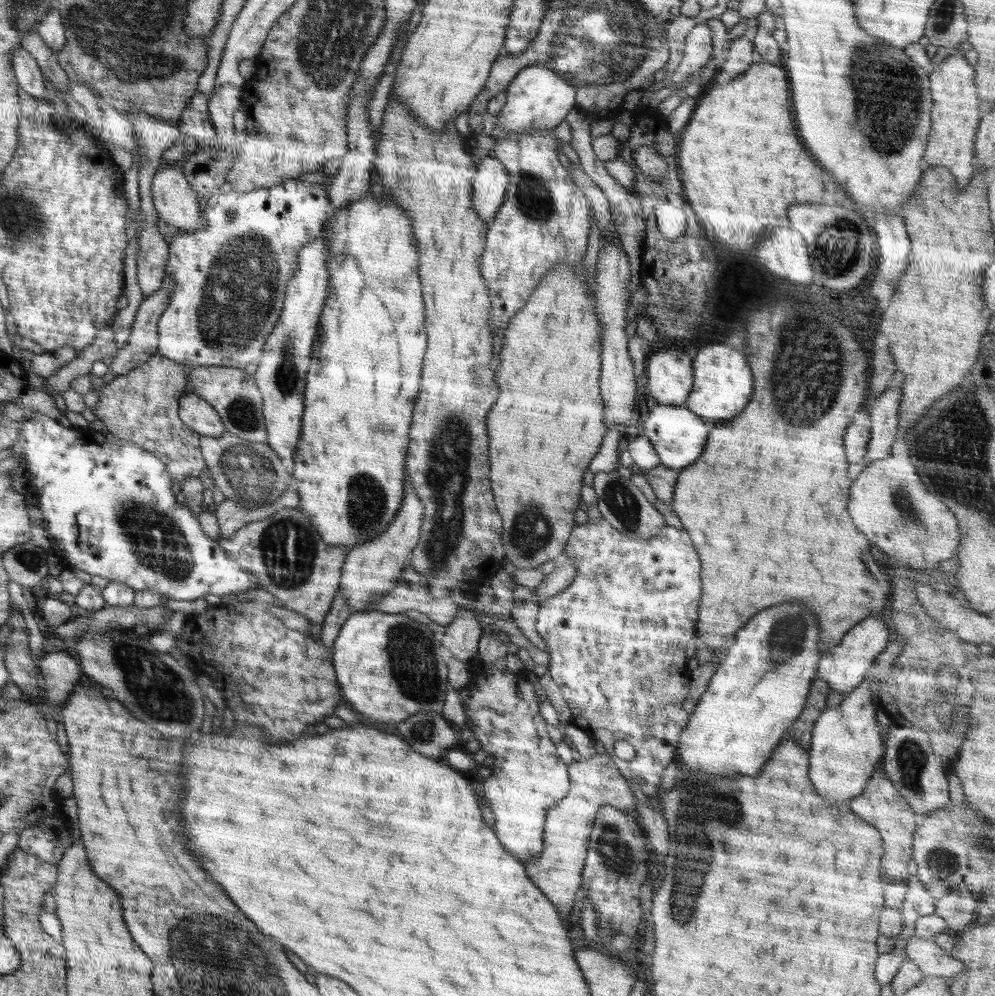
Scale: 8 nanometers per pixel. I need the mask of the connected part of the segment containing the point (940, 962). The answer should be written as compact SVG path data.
M907 940L904 950L906 958L913 960L924 976L936 975L946 979L967 970L961 960L952 958L952 955L943 951L933 940Z

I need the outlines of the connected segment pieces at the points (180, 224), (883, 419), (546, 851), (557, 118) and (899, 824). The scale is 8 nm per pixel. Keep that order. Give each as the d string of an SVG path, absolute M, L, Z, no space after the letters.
M178 167L161 168L151 181L153 206L157 210L159 218L165 220L168 225L185 231L185 233L195 232L201 228L199 224L200 206L198 206L198 198L196 198L197 191L198 189L190 187L182 170Z
M888 388L879 394L871 406L871 439L863 458L864 465L869 462L888 458L892 444L899 430L899 406L902 388Z
M608 753L595 754L588 758L577 757L576 762L567 765L570 780L570 792L566 798L559 800L551 809L547 810L545 825L543 826L543 847L537 857L524 863L529 879L549 898L556 906L561 920L569 916L576 894L581 888L581 874L587 857L588 841L598 816L598 811L603 806L613 806L628 815L636 814L637 799L630 790L628 782L620 775L619 768L610 758Z
M534 63L523 68L507 86L506 103L499 114L494 116L495 123L504 128L504 135L528 133L542 129L554 129L565 120L566 115L575 108L576 89L563 77L557 75L546 65Z
M875 771L866 784L864 792L850 800L850 808L858 814L858 818L876 826L881 834L884 850L886 850L882 856L882 880L902 882L910 876L906 868L908 862L912 860L913 836L920 819L910 808L909 802L896 792L894 784L886 777L885 773Z

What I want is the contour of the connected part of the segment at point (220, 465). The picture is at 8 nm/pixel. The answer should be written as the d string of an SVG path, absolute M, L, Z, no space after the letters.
M225 430L218 438L201 436L199 444L219 498L258 508L276 501L286 487L292 485L293 475L286 471L281 458L266 443L252 443Z

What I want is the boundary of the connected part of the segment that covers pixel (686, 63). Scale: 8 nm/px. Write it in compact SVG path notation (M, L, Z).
M706 23L694 25L685 40L685 51L674 74L669 78L670 86L681 83L699 70L712 56L712 31Z

